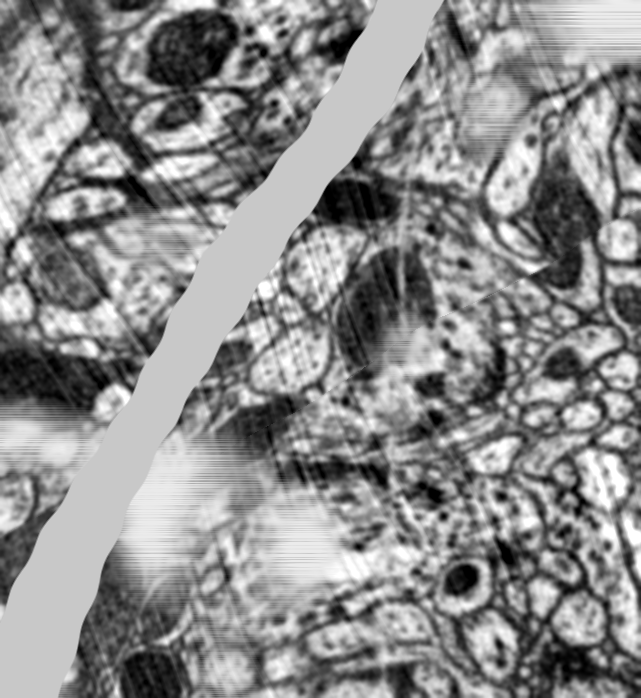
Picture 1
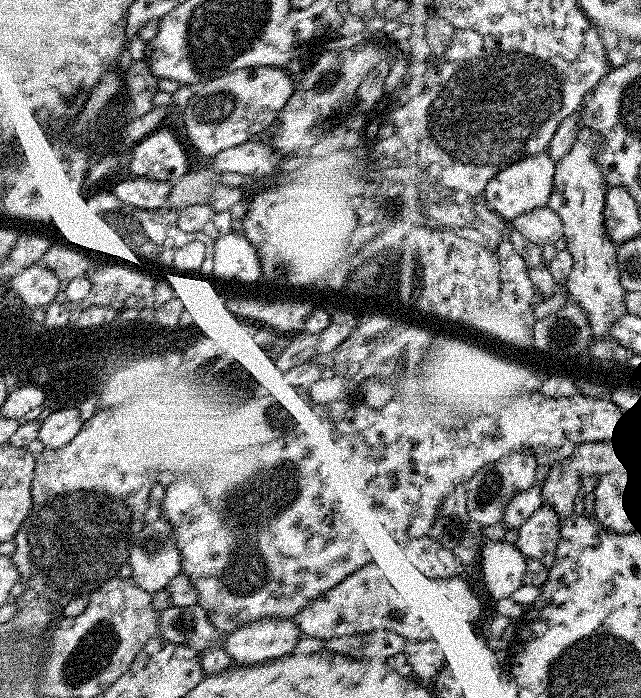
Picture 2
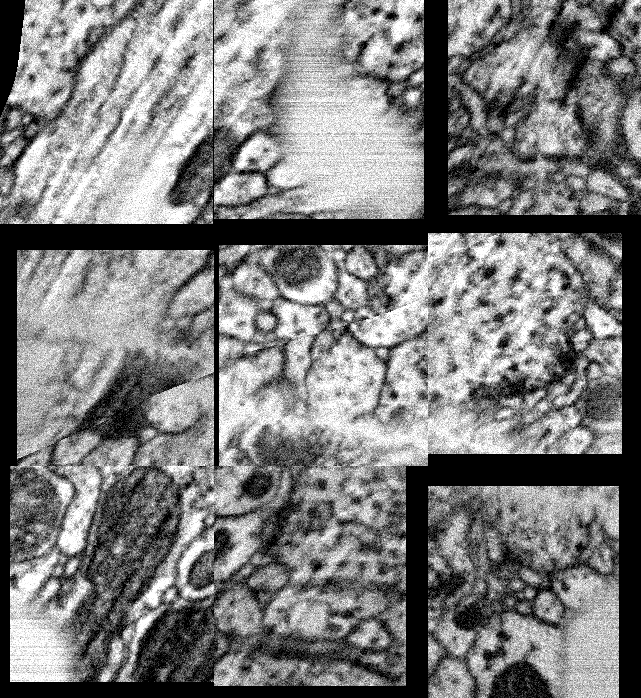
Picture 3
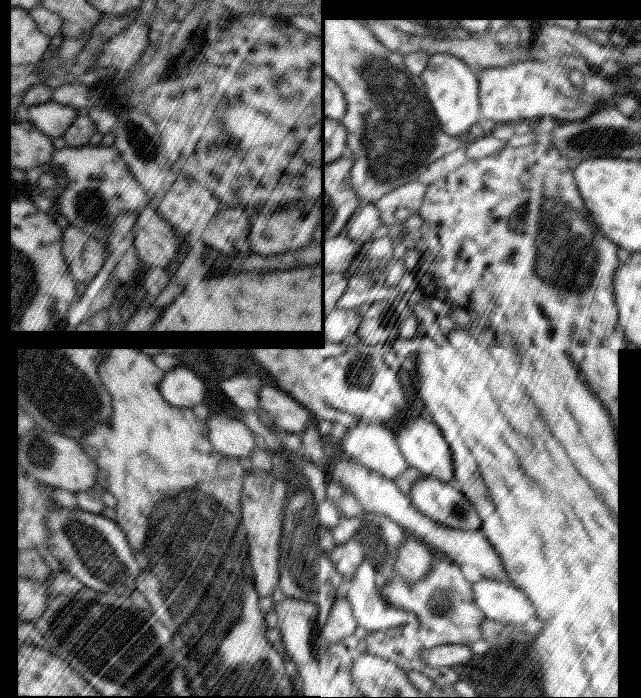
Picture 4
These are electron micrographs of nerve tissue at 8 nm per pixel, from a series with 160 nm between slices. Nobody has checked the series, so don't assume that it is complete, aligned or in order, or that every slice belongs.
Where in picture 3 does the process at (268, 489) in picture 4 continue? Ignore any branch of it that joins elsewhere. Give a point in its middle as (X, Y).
(72, 534)

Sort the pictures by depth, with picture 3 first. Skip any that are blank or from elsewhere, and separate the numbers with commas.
3, 4, 1, 2

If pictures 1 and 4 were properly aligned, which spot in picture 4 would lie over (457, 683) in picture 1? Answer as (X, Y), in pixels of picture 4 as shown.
(131, 238)

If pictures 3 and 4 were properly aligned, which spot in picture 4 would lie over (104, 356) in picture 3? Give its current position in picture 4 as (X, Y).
(561, 667)

